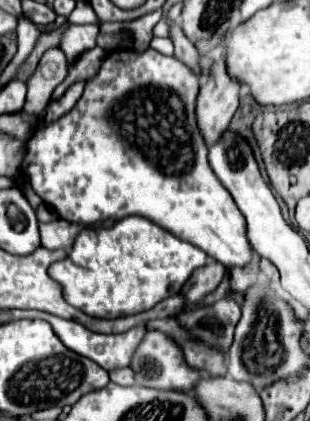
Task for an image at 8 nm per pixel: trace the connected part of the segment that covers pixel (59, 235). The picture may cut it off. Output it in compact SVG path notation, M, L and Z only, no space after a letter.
M52 220L48 224L40 224L40 236L42 236L42 246L48 250L60 250L60 248L72 248L74 238L78 232L86 228L80 224L72 224L66 220Z

